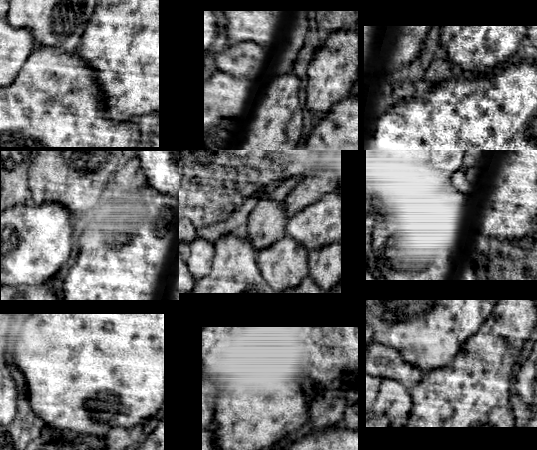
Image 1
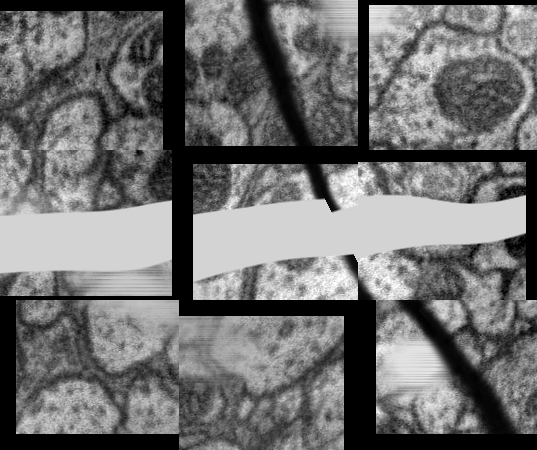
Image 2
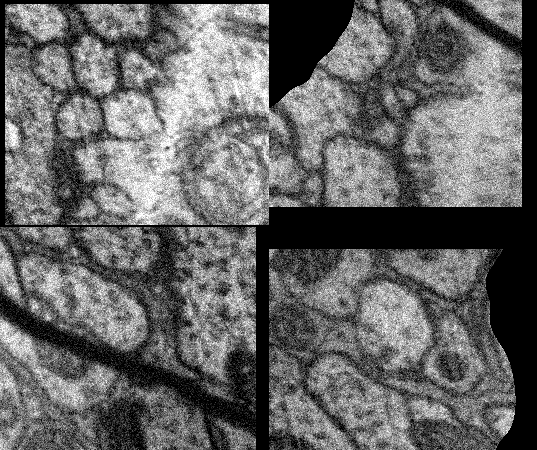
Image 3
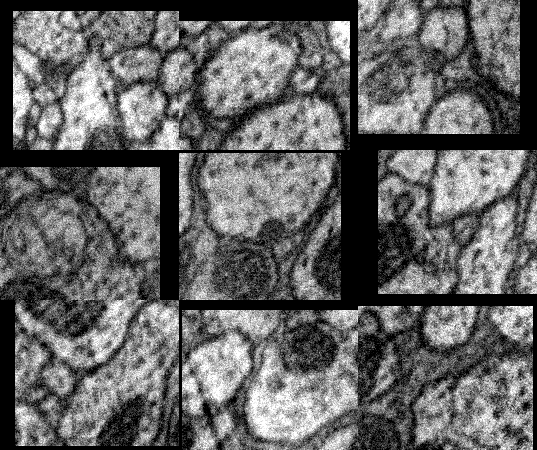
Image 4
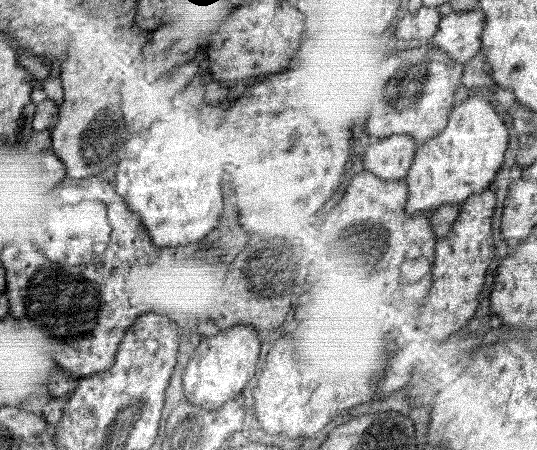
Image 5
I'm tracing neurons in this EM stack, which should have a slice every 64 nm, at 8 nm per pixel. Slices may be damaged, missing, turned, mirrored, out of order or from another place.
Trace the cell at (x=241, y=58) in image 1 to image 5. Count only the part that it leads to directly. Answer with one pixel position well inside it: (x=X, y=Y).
(x=391, y=158)

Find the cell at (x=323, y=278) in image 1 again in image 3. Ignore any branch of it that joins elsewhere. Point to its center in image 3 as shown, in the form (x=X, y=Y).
(x=138, y=71)

